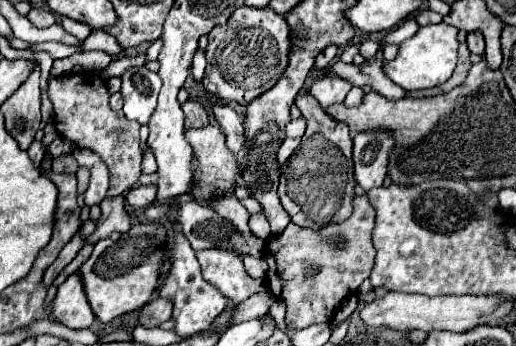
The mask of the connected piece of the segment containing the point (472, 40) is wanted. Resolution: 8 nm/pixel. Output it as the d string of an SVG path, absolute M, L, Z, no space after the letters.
M479 30L471 32L467 36L467 46L471 50L471 54L483 54L485 52L485 40L483 40L483 34Z

